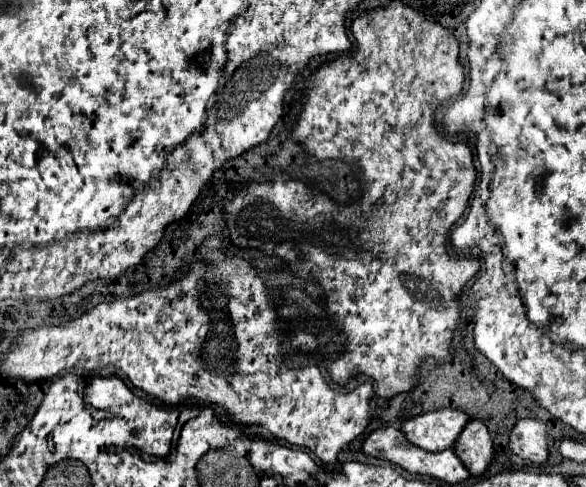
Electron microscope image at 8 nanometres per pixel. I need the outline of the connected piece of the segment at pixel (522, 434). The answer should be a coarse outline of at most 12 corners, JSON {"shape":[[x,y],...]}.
{"shape":[[520,419],[508,447],[522,459],[548,459],[540,419]]}

